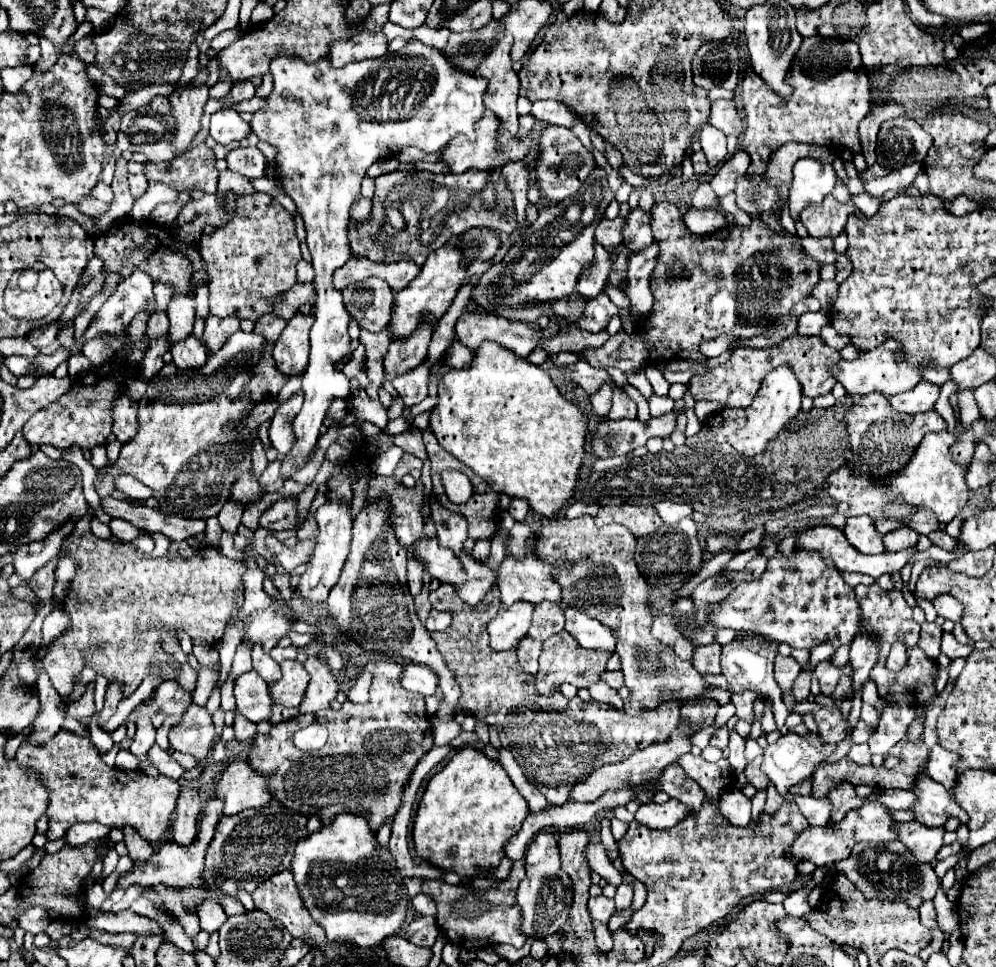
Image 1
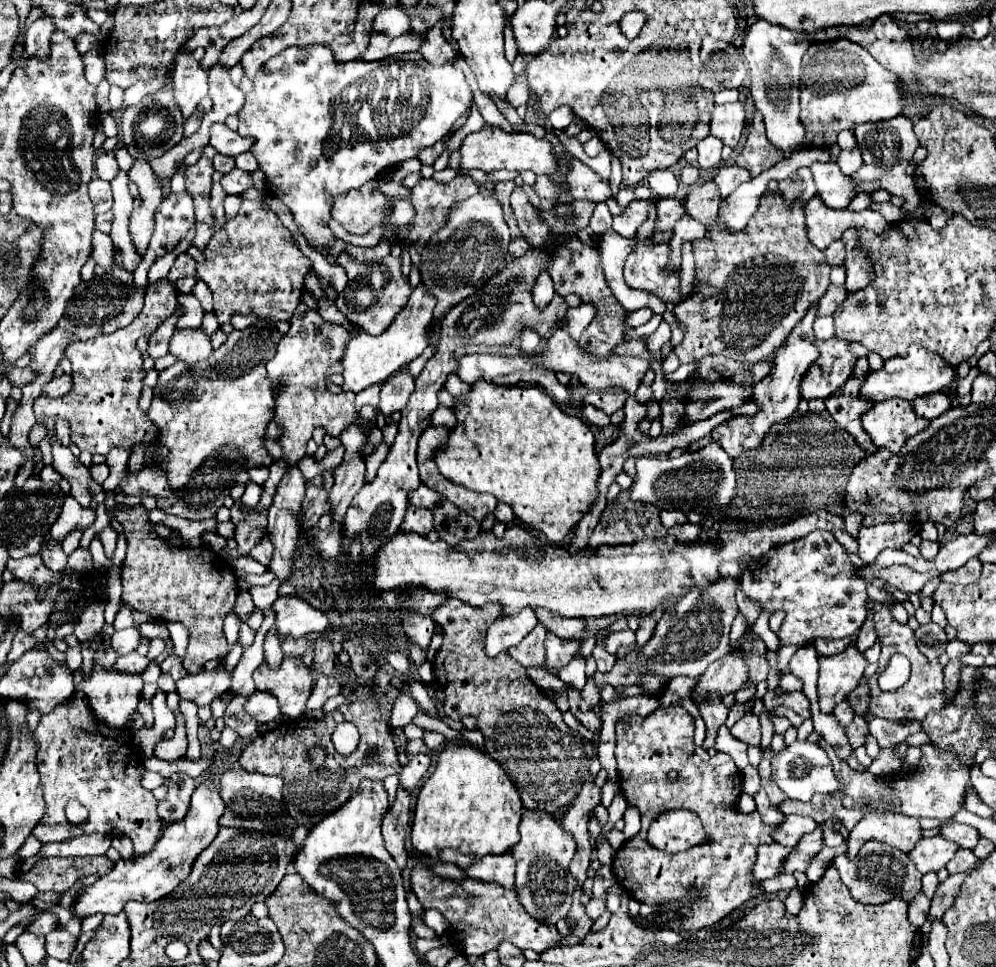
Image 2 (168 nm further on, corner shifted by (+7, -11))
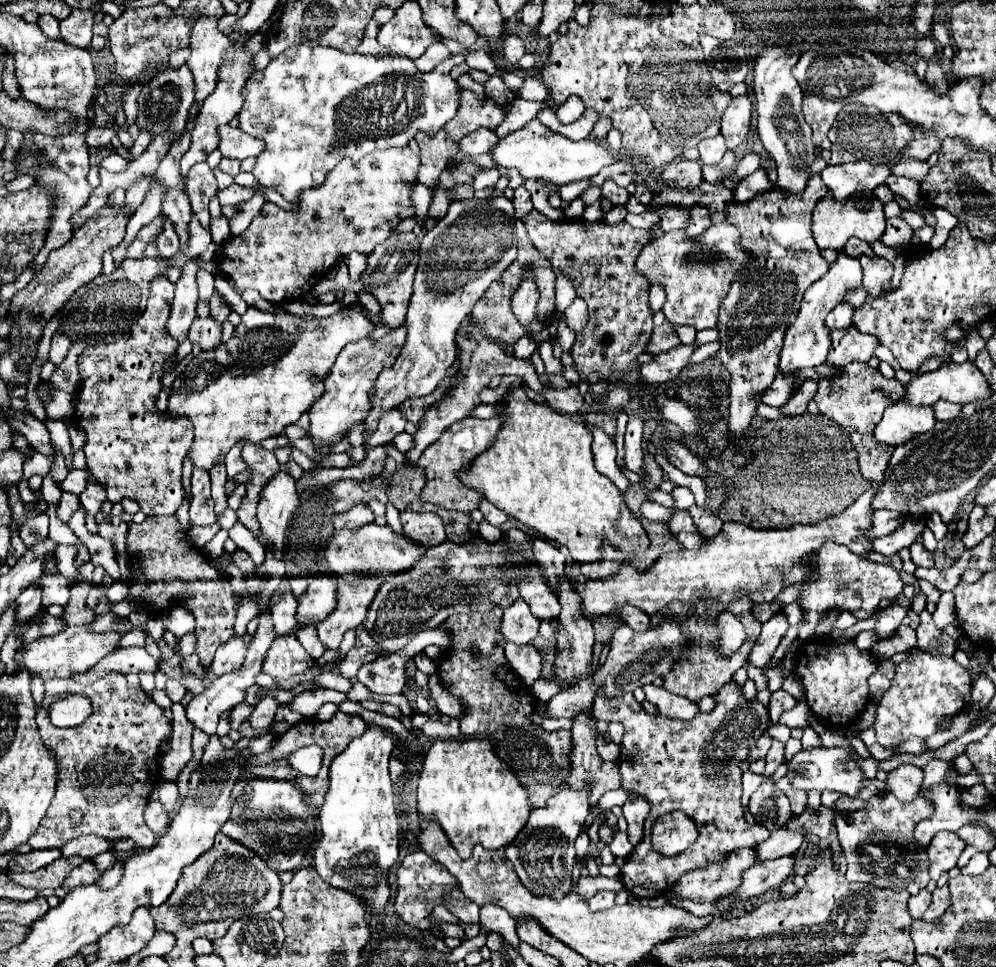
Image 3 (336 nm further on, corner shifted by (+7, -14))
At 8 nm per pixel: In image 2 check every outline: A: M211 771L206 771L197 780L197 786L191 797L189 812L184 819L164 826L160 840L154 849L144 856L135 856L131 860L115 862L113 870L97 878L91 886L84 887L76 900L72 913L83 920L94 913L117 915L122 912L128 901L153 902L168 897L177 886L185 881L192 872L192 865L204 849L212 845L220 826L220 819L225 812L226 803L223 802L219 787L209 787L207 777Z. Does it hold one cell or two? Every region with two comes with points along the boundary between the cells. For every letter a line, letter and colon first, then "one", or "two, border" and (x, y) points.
A: one

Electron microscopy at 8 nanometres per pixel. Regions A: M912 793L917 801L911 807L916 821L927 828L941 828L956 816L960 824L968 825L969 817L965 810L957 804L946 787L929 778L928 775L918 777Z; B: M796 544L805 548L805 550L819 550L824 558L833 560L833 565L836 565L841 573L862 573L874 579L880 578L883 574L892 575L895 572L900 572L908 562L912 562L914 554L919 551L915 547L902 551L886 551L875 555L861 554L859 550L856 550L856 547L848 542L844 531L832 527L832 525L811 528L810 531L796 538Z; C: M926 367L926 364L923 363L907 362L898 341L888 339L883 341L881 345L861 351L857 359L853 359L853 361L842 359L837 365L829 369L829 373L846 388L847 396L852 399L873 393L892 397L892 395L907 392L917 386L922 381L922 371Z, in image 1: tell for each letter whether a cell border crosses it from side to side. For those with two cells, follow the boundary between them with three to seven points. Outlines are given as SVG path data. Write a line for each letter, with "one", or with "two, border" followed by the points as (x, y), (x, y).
A: one
B: one
C: one

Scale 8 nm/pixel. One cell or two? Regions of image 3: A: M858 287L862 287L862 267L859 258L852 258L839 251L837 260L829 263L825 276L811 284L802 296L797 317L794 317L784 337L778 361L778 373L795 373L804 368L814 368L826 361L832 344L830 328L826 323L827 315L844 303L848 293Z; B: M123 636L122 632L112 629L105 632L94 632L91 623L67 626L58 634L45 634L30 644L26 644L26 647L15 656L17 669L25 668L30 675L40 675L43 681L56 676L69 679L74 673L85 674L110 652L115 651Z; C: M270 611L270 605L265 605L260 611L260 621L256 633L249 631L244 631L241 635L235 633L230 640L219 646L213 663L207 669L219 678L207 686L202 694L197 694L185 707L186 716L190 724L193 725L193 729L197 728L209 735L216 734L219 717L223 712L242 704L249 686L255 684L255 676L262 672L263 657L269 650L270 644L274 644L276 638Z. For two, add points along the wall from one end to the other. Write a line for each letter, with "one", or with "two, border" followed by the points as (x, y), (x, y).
A: one
B: one
C: two, border (254, 633), (240, 666), (228, 674), (218, 676)

